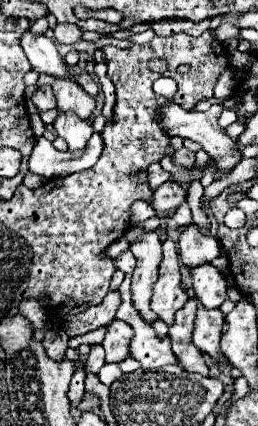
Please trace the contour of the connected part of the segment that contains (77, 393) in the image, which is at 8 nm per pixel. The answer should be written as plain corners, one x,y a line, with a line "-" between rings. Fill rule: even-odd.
79,369
75,375
73,375
73,381
71,381
71,389
69,389
69,399
71,403
77,407
79,401
83,399
83,381
85,381
85,369

